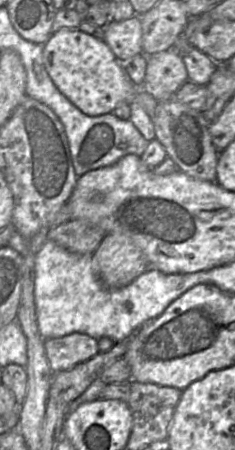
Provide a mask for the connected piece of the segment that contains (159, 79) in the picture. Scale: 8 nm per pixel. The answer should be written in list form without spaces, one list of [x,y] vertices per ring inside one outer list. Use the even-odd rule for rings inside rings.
[[[170,49],[148,56],[143,89],[157,101],[172,98],[187,81],[182,53]]]

